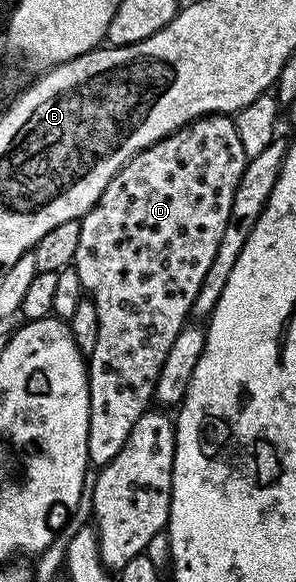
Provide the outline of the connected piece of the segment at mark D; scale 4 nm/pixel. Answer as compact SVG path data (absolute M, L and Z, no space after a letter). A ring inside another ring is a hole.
M232 116L201 117L135 154L81 218L79 251L75 251L73 265L82 290L95 303L99 315L99 339L95 339L95 351L87 357L90 466L111 463L123 443L127 443L131 427L150 408L163 359L167 359L175 335L190 320L203 275L207 275L207 267L211 267L211 259L219 251L219 239L223 239L223 227L227 227L227 215L231 215L231 199L235 199L235 187L239 187L246 160Z

